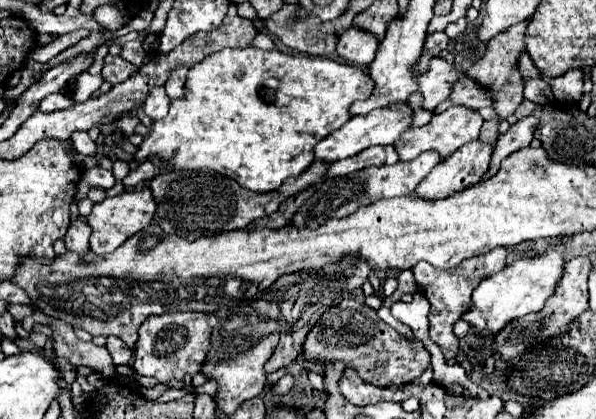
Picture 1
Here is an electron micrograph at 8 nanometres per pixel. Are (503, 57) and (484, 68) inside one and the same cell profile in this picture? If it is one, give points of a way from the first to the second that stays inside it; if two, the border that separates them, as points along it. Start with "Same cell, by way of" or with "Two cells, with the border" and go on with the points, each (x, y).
Same cell, by way of (485, 62)

